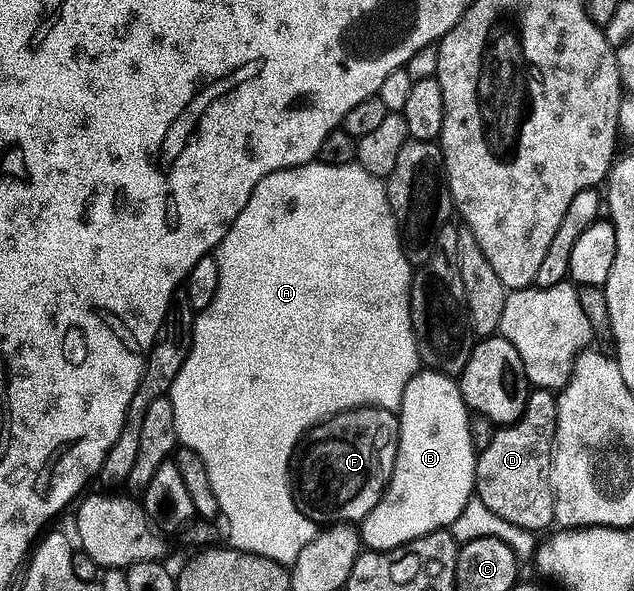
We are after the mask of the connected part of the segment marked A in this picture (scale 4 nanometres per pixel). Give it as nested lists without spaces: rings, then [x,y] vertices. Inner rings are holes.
[[[319,161],[310,162],[304,167],[291,167],[263,179],[254,189],[246,209],[242,209],[238,221],[234,221],[230,233],[226,233],[220,242],[215,252],[220,274],[218,297],[214,297],[214,305],[210,305],[210,309],[197,314],[192,352],[182,373],[178,373],[172,383],[170,398],[174,405],[174,425],[179,446],[194,452],[210,473],[210,485],[214,485],[214,497],[218,497],[223,522],[228,522],[232,530],[230,543],[235,550],[261,555],[275,563],[294,564],[299,554],[315,541],[318,534],[317,524],[296,508],[296,499],[292,496],[294,479],[288,476],[288,466],[292,463],[296,446],[299,443],[301,446],[312,428],[321,426],[333,415],[354,411],[358,407],[380,407],[384,411],[399,412],[400,406],[404,404],[406,385],[410,385],[410,381],[420,374],[422,364],[416,330],[412,327],[414,268],[408,262],[405,244],[400,242],[402,236],[390,209],[387,186],[363,171],[359,165],[335,167]]]

